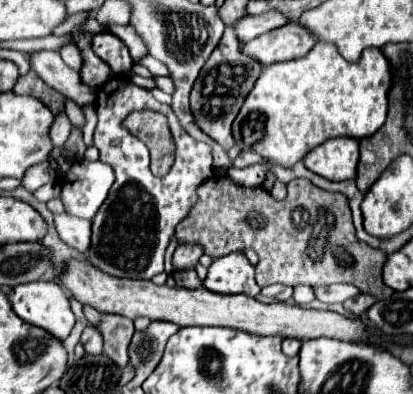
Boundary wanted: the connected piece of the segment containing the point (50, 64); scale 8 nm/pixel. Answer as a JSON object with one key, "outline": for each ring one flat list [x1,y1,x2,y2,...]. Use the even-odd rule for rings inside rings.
{"outline":[[35,51,29,53,31,69,53,89,73,99,77,105,93,103,95,91,79,81,79,73,71,71,59,57,57,51]]}

